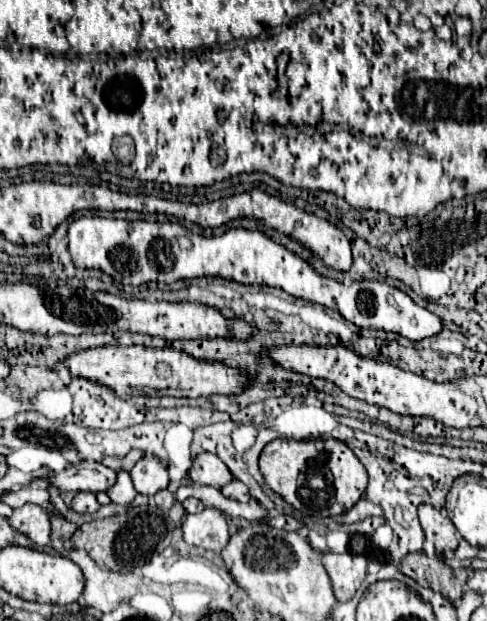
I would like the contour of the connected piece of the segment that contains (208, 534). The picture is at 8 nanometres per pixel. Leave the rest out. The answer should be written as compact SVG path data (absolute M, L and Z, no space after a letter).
M204 508L200 514L188 514L182 524L182 532L188 544L214 552L220 552L230 540L224 514L216 508Z

